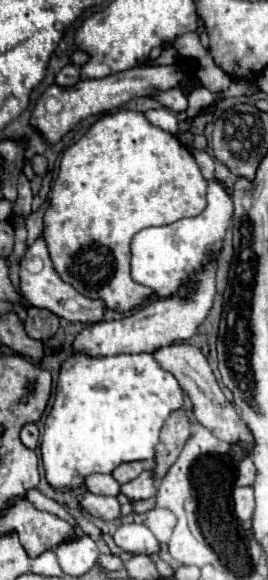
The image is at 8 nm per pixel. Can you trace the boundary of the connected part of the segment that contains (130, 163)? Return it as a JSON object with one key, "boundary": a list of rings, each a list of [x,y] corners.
{"boundary":[[[115,111],[97,119],[89,131],[71,145],[61,159],[49,207],[43,217],[43,233],[49,255],[59,277],[87,297],[103,297],[113,311],[129,311],[153,297],[151,289],[131,281],[129,243],[131,237],[151,225],[167,225],[183,217],[197,217],[205,209],[207,181],[201,175],[193,155],[171,133],[151,125],[139,111]]]}

